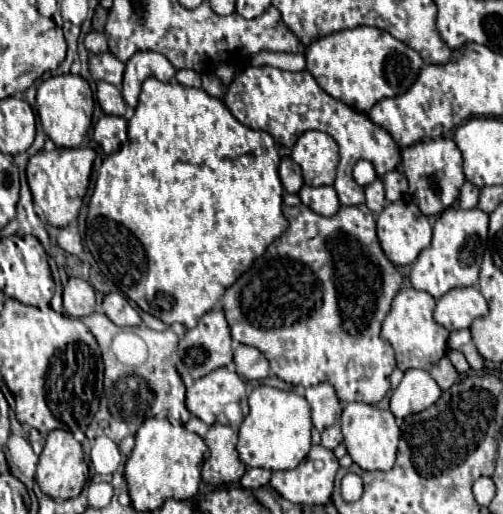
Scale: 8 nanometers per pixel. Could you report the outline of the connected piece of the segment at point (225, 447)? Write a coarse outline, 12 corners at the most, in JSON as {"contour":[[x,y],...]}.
{"contour":[[229,425],[209,427],[209,459],[203,481],[227,485],[247,467],[235,453],[237,433]]}

